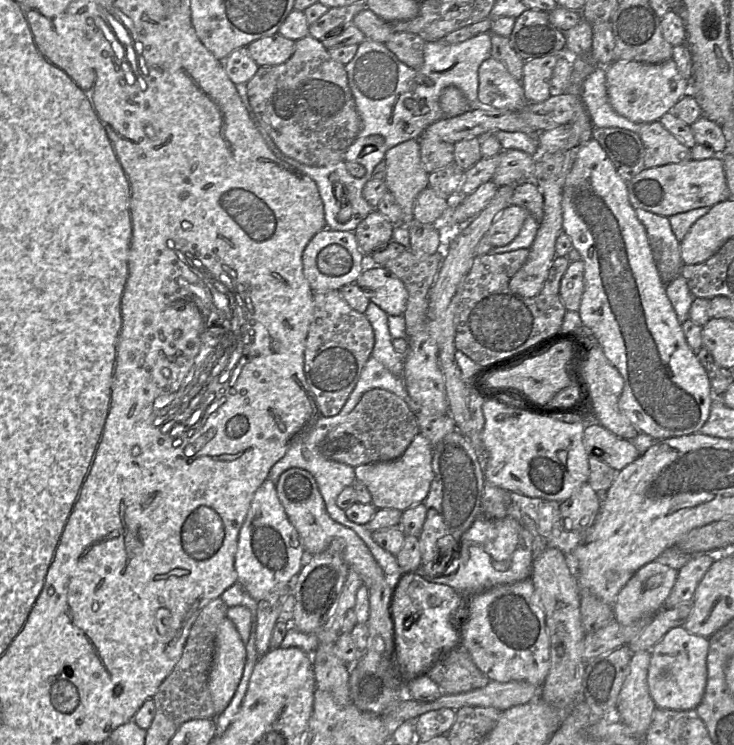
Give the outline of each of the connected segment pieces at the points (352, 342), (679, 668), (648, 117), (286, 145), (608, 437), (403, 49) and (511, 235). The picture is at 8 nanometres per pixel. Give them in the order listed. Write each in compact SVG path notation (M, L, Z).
M339 290L314 293L314 312L306 339L304 371L321 416L337 415L372 355L374 331L364 313L352 309Z
M683 626L670 629L651 648L647 684L656 707L671 710L696 709L706 687L708 649L709 638L692 634Z
M673 59L658 64L616 61L605 67L605 72L610 105L635 123L658 121L690 90L690 81L681 75Z
M311 35L296 41L294 54L287 62L275 66L260 66L255 75L246 83L246 86L249 103L260 124L264 127L264 129L273 139L276 146L284 154L302 164L320 167L332 165L343 160L347 149L355 142L361 131L362 121L358 114L355 100L349 86L345 65L334 60L322 42L315 39Z
M597 421L587 423L583 440L589 456L596 457L617 472L640 456L632 441L616 436Z
M395 32L385 45L400 61L411 68L418 69L424 62L425 43L416 34Z
M517 205L505 208L487 232L493 247L511 243L520 233L529 211Z

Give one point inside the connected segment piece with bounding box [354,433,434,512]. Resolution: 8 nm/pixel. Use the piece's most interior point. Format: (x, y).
(400, 484)

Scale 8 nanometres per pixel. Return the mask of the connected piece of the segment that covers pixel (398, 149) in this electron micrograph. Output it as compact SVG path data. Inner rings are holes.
M411 139L408 140L406 142L400 143L398 145L396 145L395 147L391 148L390 150L387 151L386 155L385 155L385 164L386 164L386 178L385 178L385 184L387 186L388 192L390 192L391 194L393 194L393 196L395 197L397 203L399 204L399 206L401 207L402 213L403 213L403 224L397 224L397 225L405 225L407 226L408 224L410 224L413 220L414 220L414 203L416 198L418 197L418 195L427 187L429 187L429 173L425 170L423 164L422 164L422 160L421 160L421 148L420 148L420 141L419 139Z

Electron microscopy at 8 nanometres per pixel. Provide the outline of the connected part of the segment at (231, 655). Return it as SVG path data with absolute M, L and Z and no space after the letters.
M225 617L216 635L215 654L208 687L217 715L229 705L239 685L246 661L246 648L234 623Z

